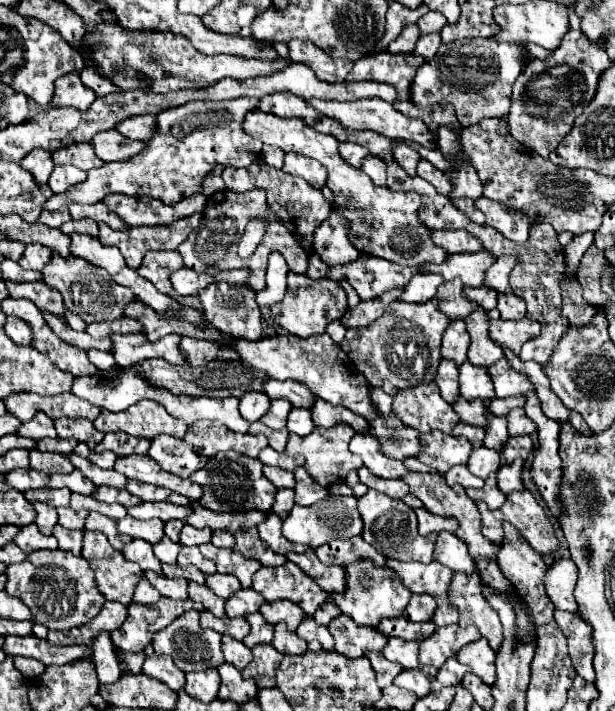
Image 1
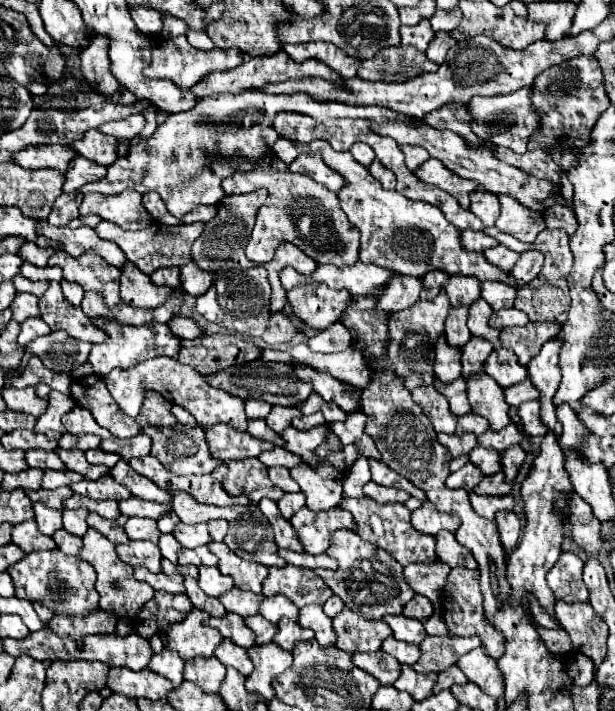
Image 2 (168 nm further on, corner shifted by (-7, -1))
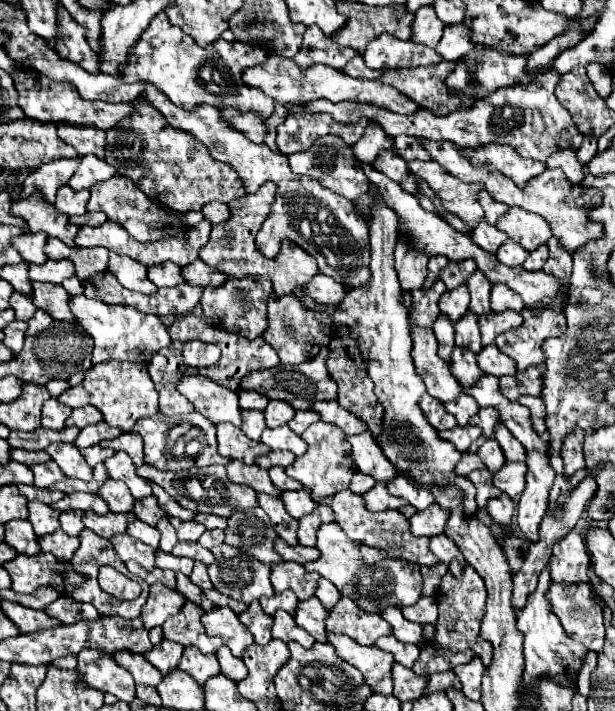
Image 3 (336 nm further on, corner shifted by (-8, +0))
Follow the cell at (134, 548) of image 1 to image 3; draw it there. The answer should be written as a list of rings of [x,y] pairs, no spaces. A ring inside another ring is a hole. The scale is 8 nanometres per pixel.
[[[126,533],[116,535],[110,541],[112,541],[112,545],[114,545],[114,549],[116,549],[116,553],[118,553],[118,557],[122,561],[132,559],[132,561],[140,563],[144,569],[154,569],[154,553],[156,553],[156,549],[144,545],[142,541],[136,541],[134,537],[130,537]]]

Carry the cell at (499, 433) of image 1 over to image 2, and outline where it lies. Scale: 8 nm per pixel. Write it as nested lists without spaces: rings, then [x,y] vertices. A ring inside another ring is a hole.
[[[485,372],[471,374],[467,378],[467,396],[473,406],[473,412],[487,418],[491,430],[501,430],[511,422],[507,416],[509,406],[503,398],[503,390],[493,382],[489,374]]]

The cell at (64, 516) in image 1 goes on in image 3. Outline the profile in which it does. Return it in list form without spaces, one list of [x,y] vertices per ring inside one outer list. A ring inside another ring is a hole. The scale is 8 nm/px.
[[[62,511],[60,513],[60,525],[62,525],[62,529],[68,535],[78,537],[82,533],[82,529],[84,529],[82,515],[84,515],[84,511]]]

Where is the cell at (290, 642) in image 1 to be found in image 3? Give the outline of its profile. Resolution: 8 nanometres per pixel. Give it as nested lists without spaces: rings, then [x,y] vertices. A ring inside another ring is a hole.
[[[276,611],[274,613],[274,625],[272,625],[272,637],[274,639],[282,639],[284,643],[296,641],[302,647],[312,647],[314,637],[310,633],[304,633],[304,629],[300,629],[294,621],[292,615],[284,613],[284,611]]]

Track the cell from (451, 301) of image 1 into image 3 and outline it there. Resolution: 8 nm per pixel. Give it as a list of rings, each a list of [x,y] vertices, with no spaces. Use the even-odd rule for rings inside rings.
[[[464,261],[464,263],[450,263],[444,273],[440,273],[440,279],[446,283],[448,289],[456,289],[466,283],[466,279],[476,271],[474,261]]]

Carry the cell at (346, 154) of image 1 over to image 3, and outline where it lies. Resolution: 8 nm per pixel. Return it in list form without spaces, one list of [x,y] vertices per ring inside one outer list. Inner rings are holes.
[[[370,123],[360,141],[352,147],[354,157],[362,163],[372,163],[382,149],[392,149],[392,143],[386,139],[384,129],[380,129],[376,123]]]

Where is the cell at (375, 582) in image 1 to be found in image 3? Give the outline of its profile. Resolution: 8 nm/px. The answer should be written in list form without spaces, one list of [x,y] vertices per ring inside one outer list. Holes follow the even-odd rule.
[[[336,523],[320,527],[316,547],[320,549],[320,559],[308,563],[306,567],[332,581],[344,597],[350,597],[354,601],[362,597],[362,609],[366,613],[382,613],[386,607],[402,609],[414,605],[422,595],[420,565],[404,559],[392,559],[386,553],[380,553],[380,549],[376,547],[352,541]]]

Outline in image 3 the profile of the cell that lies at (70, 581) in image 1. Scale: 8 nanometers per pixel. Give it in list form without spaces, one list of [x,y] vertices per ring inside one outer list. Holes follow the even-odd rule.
[[[52,553],[16,555],[4,569],[10,573],[16,593],[34,593],[40,587],[52,587],[58,595],[70,597],[86,581],[70,561],[58,561]]]

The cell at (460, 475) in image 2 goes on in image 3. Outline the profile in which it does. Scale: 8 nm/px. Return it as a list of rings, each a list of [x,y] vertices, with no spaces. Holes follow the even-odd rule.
[[[464,453],[456,465],[456,475],[468,475],[470,471],[476,471],[476,469],[484,469],[484,463],[480,461],[480,457]]]

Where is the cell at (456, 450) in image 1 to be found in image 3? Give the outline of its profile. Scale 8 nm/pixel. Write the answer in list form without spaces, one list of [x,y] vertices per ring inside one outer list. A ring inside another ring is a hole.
[[[466,425],[466,427],[454,427],[450,431],[440,431],[438,435],[440,435],[440,439],[446,439],[446,441],[454,443],[454,447],[464,453],[470,447],[470,443],[476,441],[482,435],[482,429]]]

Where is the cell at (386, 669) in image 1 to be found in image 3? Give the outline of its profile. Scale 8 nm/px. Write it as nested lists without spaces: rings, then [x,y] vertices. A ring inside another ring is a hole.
[[[328,633],[328,643],[336,647],[336,655],[362,671],[364,681],[372,691],[390,695],[392,693],[392,665],[394,657],[376,647],[364,647],[350,637]]]

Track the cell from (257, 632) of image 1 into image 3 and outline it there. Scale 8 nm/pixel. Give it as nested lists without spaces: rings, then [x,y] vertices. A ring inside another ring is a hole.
[[[252,601],[252,603],[248,605],[248,609],[246,609],[244,613],[240,613],[238,617],[240,617],[240,621],[248,627],[248,631],[254,635],[254,641],[256,641],[258,645],[264,645],[264,643],[268,643],[268,641],[272,639],[270,631],[272,631],[272,623],[274,623],[274,621],[272,621],[270,615],[266,615],[266,613],[262,611],[262,607],[260,607],[258,601]]]

